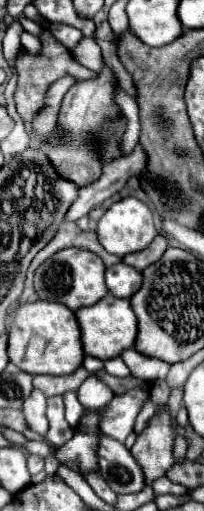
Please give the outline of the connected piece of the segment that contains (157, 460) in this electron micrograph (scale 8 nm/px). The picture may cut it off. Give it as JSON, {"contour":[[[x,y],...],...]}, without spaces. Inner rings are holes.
{"contour":[[[164,411],[162,415],[154,415],[148,431],[144,431],[130,449],[136,463],[140,463],[140,469],[144,471],[146,485],[152,485],[154,479],[164,477],[166,471],[174,465],[172,445],[174,429],[168,411]]]}

